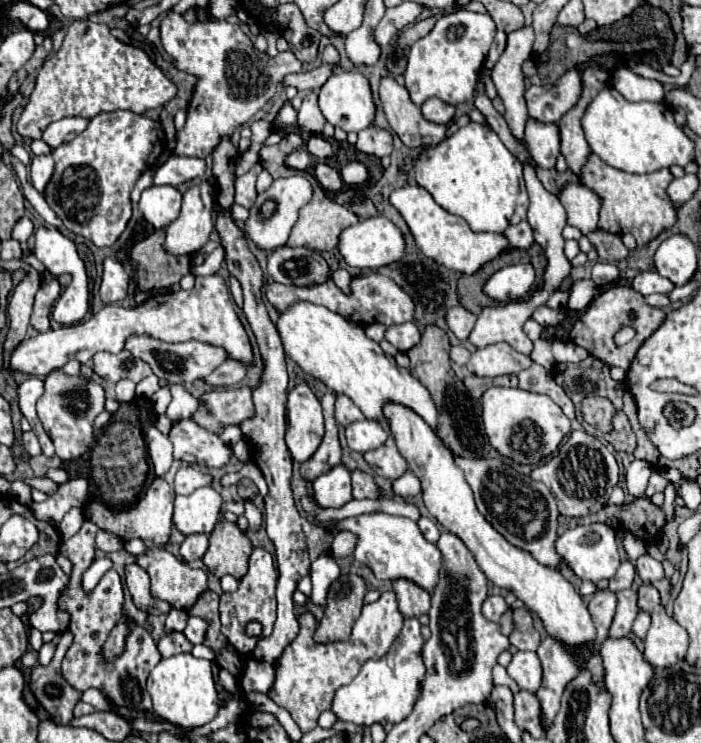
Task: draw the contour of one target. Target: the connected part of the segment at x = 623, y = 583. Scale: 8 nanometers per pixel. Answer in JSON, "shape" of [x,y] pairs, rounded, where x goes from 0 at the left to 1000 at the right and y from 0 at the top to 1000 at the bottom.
{"shape":[[[887,756],[884,764],[882,764],[882,770],[879,770],[879,775],[870,781],[867,791],[876,794],[876,797],[899,791],[902,789],[902,781],[904,781],[904,773],[907,773],[904,770],[904,762],[899,756]]]}

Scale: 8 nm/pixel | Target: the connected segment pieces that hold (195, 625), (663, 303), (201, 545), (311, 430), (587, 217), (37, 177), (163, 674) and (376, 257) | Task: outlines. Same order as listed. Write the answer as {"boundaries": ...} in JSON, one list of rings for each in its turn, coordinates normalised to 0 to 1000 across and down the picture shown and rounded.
{"boundaries":[[[[268,829],[268,840],[262,845],[262,853],[274,867],[288,867],[291,864],[291,853],[294,853],[294,837],[288,832]]],[[[927,396],[927,398],[919,398],[919,406],[924,412],[933,412],[933,415],[953,415],[956,412],[956,404],[950,396]]],[[[294,719],[265,721],[265,727],[257,732],[257,751],[260,754],[282,754],[291,748],[294,738],[297,738],[297,721]]],[[[425,517],[408,538],[408,600],[419,619],[437,622],[456,600],[462,587],[459,546],[451,530]]],[[[813,248],[799,258],[799,272],[807,280],[810,301],[825,307],[830,315],[842,315],[850,310],[856,266],[830,248]]],[[[63,207],[63,210],[49,210],[46,213],[46,218],[43,218],[43,242],[46,242],[46,250],[54,258],[63,258],[74,231],[77,231],[74,207]]],[[[254,880],[231,886],[211,910],[211,931],[220,945],[220,958],[234,969],[257,977],[288,977],[311,961],[311,931],[305,926],[300,888],[277,886],[274,880]]],[[[531,291],[531,293],[514,296],[511,301],[505,301],[499,307],[491,307],[485,315],[485,323],[482,323],[482,336],[496,358],[536,363],[536,361],[559,355],[576,345],[576,320],[573,320],[573,312],[553,293]]]]}

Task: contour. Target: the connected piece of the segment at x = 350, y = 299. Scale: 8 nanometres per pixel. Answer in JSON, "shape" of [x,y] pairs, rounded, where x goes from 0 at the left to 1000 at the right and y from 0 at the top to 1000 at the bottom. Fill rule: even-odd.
{"shape":[[[519,369],[519,371],[505,374],[499,398],[488,396],[474,377],[468,377],[456,385],[448,385],[448,388],[437,388],[437,385],[434,388],[419,388],[419,385],[405,385],[405,382],[397,382],[397,380],[385,380],[379,385],[379,398],[391,409],[394,417],[408,417],[414,409],[419,409],[425,404],[439,404],[445,409],[459,409],[468,417],[482,420],[491,428],[496,428],[496,431],[502,431],[514,439],[525,439],[525,436],[534,436],[534,433],[545,433],[551,439],[559,439],[559,436],[582,433],[591,425],[588,401],[571,385],[565,385],[556,374],[551,374],[545,369]]]}

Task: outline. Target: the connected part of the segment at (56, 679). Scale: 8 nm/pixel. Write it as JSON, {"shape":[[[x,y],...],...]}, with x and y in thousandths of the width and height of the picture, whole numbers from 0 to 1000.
{"shape":[[[91,851],[83,861],[74,891],[68,896],[51,896],[43,907],[46,934],[66,953],[74,972],[86,977],[94,977],[103,969],[103,956],[114,942],[114,931],[106,929],[86,907],[86,894],[100,867],[103,867],[103,851]]]}

